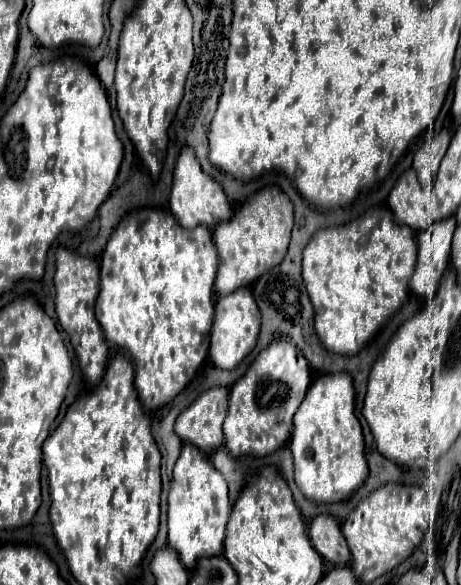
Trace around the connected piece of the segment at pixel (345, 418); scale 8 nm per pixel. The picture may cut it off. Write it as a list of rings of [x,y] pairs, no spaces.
[[[347,372],[323,374],[313,380],[293,420],[289,448],[295,460],[295,482],[313,502],[347,500],[367,478],[361,424],[355,418],[353,378]]]

